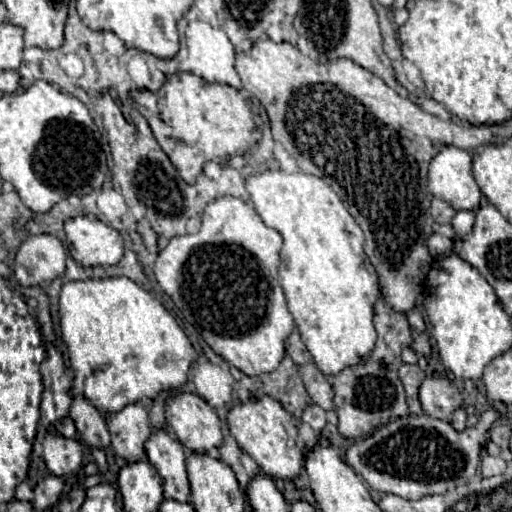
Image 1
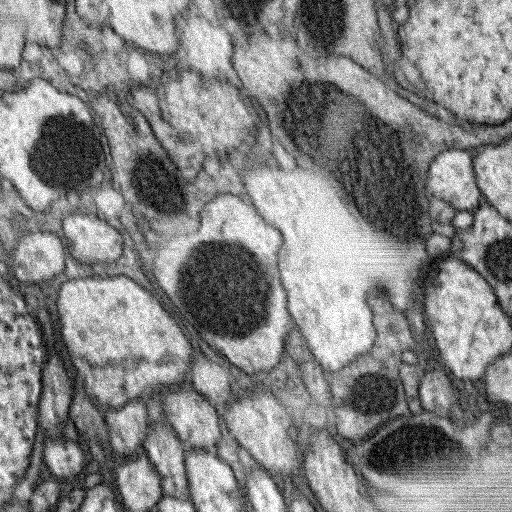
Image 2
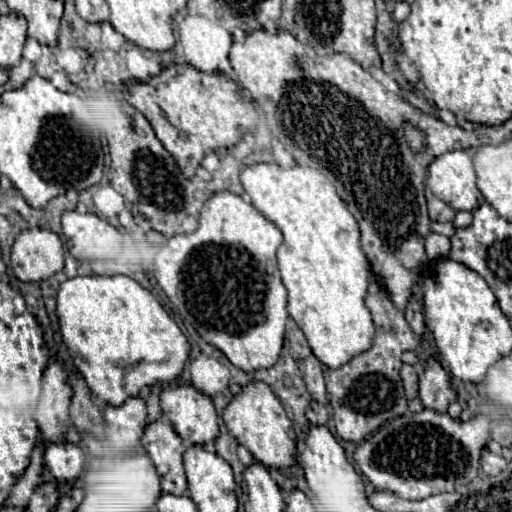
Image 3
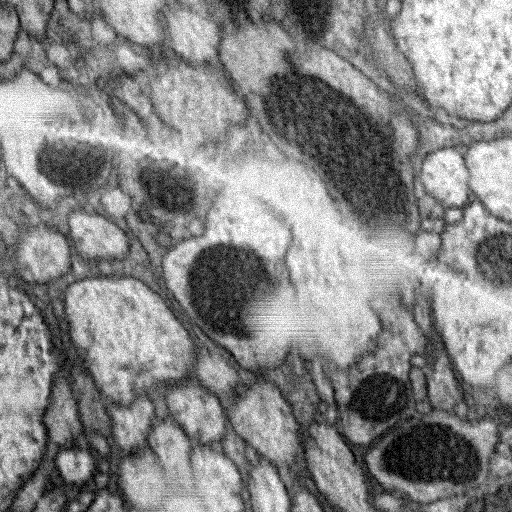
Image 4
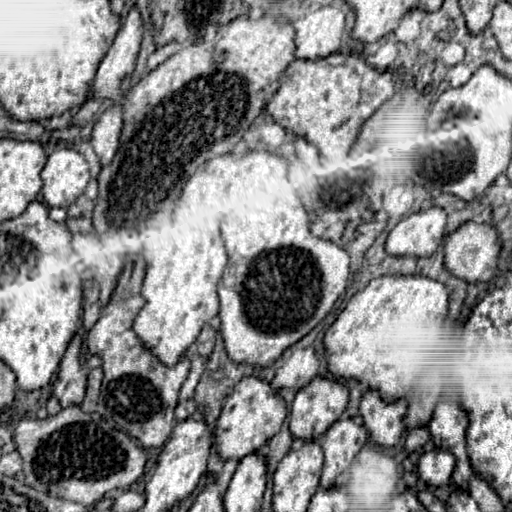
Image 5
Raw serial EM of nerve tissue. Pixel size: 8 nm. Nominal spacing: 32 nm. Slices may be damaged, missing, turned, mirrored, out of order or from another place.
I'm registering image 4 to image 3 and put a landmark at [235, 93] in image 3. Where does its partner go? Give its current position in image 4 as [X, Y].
[226, 90]

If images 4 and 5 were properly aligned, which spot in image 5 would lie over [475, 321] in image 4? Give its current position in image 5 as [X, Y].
[37, 321]

